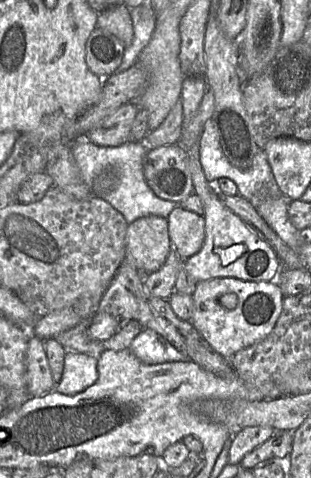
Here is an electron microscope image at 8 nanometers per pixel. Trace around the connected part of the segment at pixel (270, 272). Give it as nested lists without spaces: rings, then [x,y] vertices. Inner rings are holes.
[[[199,142],[185,149],[197,194],[204,206],[205,240],[202,248],[184,261],[184,268],[195,282],[213,278],[232,277],[244,281],[274,281],[281,262],[275,250],[260,238],[245,222],[231,212],[219,199],[218,188],[207,181],[199,160]]]

